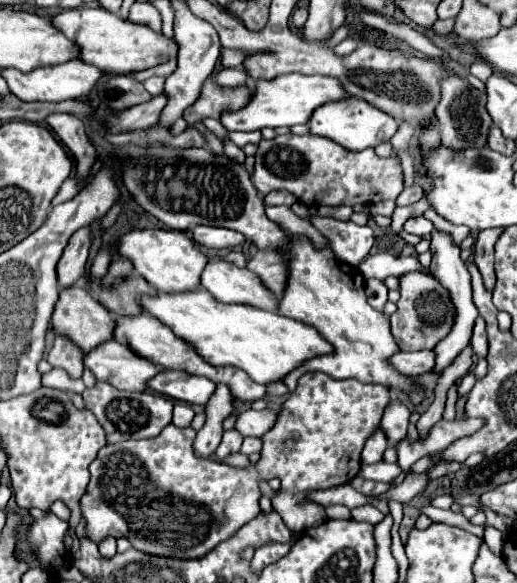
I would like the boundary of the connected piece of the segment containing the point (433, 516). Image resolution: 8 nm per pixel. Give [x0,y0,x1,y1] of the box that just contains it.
[421,505,485,538]

